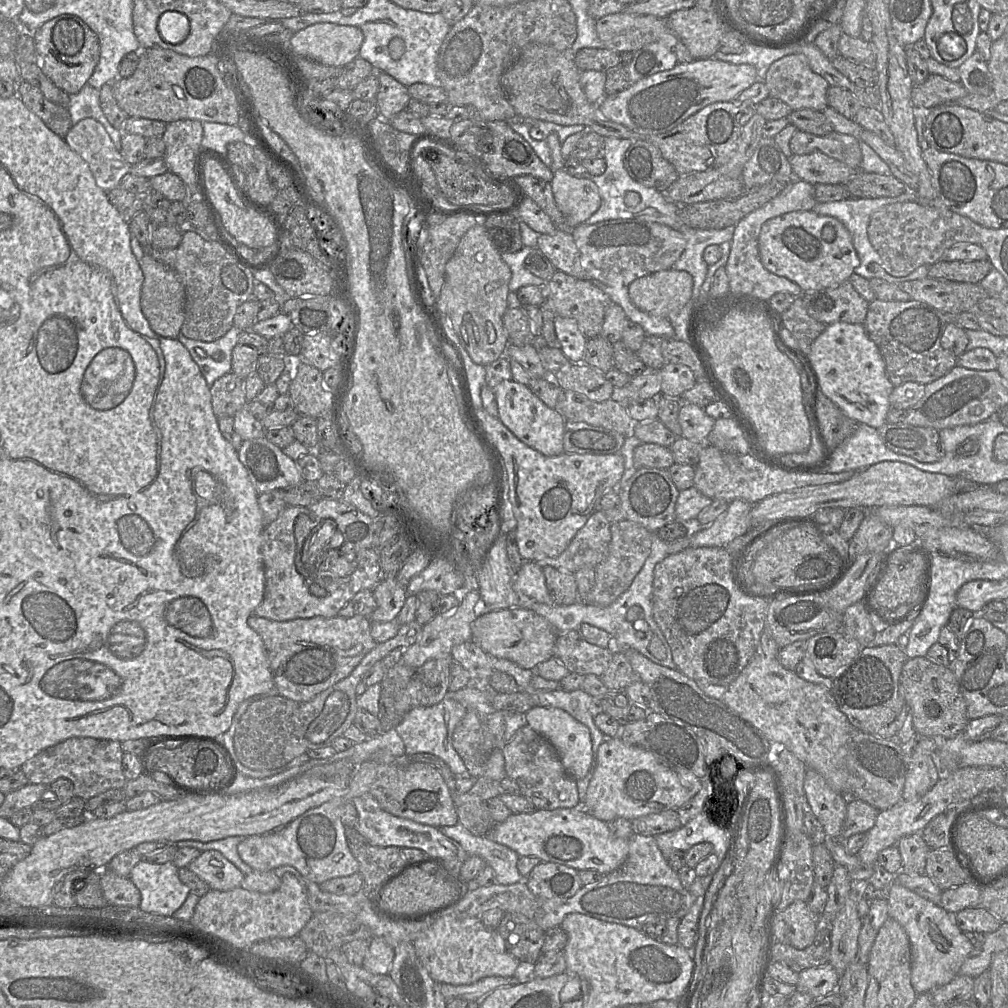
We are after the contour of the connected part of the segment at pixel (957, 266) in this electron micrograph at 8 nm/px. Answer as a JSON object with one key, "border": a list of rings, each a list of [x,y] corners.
{"border":[[[939,261],[929,266],[928,277],[959,283],[979,284],[993,266],[990,261]]]}

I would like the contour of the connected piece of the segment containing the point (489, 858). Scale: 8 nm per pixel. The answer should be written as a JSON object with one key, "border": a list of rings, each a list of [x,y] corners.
{"border":[[[459,822],[454,826],[438,829],[444,836],[458,842],[468,856],[479,856],[491,866],[495,883],[510,885],[524,880],[517,869],[517,861],[520,856],[514,850],[496,843],[486,836],[480,837],[471,834]]]}

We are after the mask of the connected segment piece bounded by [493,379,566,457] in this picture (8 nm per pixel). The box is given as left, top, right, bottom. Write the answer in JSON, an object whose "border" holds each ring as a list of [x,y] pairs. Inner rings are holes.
{"border":[[[513,379],[504,380],[493,388],[498,406],[498,418],[524,444],[549,457],[564,453],[563,435],[566,420],[546,406],[527,385]]]}

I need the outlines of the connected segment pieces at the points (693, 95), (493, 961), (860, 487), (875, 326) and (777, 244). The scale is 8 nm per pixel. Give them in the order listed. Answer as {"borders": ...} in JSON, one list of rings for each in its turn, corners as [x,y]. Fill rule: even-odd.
{"borders":[[[[713,58],[678,63],[674,68],[655,73],[627,89],[605,96],[598,108],[605,119],[646,136],[665,133],[687,118],[716,102],[735,101],[739,94],[758,81],[757,70],[749,64],[731,64]]],[[[444,913],[431,919],[431,925],[414,940],[416,955],[430,977],[437,983],[468,985],[489,976],[512,977],[523,983],[533,978],[534,964],[522,964],[504,947],[504,942],[497,930],[490,930],[476,917],[456,918]]],[[[883,461],[874,464],[865,470],[853,470],[857,472],[851,479],[835,484],[823,486],[808,486],[800,489],[782,492],[768,496],[758,503],[752,505],[750,510],[750,523],[759,525],[759,523],[772,522],[784,517],[815,517],[814,514],[824,508],[860,508],[871,510],[880,506],[926,506],[935,507],[940,501],[954,495],[954,477],[939,473],[929,473],[921,471],[909,464],[898,461]]],[[[875,299],[869,304],[863,325],[868,337],[881,352],[889,380],[898,387],[906,382],[927,385],[958,366],[958,357],[941,344],[948,322],[950,316],[924,302]]],[[[813,210],[789,212],[766,221],[760,231],[759,254],[768,271],[795,282],[803,292],[836,287],[847,281],[860,265],[852,237],[843,223]],[[826,226],[835,230],[832,241],[823,238]]]]}

